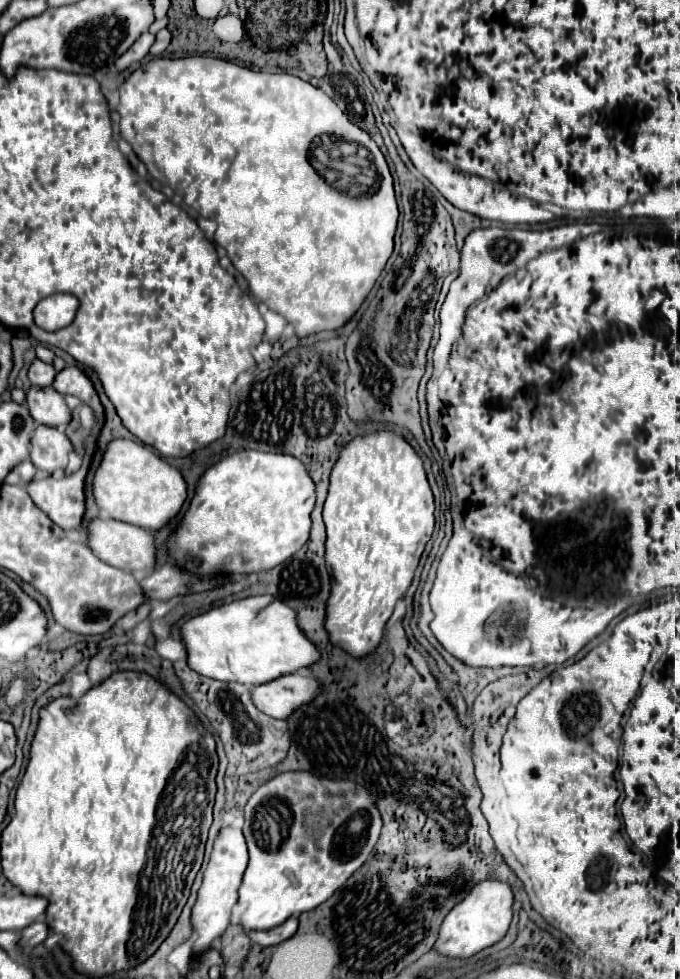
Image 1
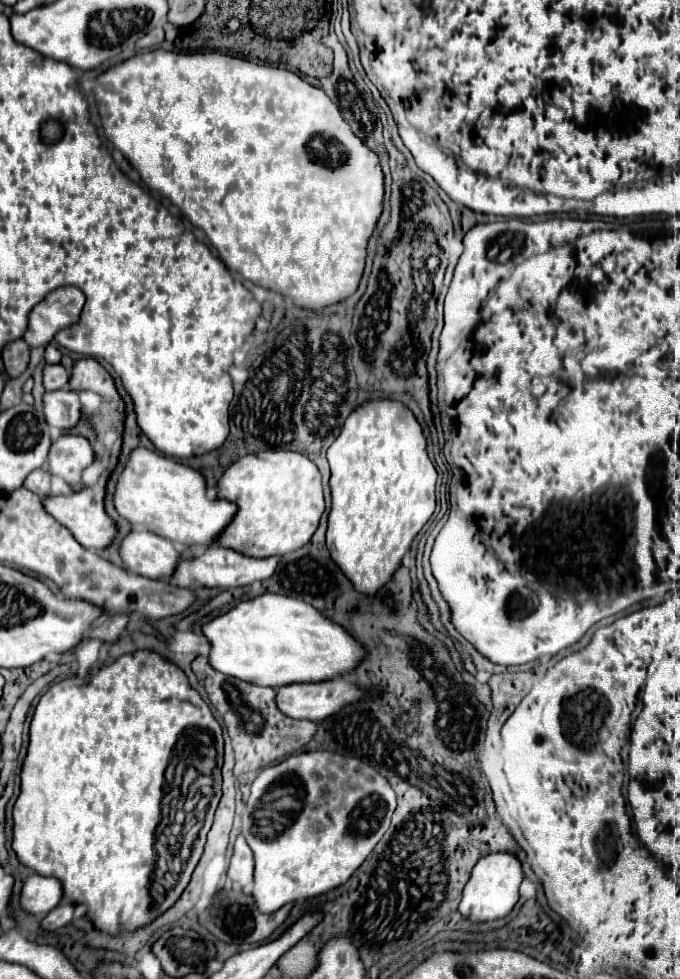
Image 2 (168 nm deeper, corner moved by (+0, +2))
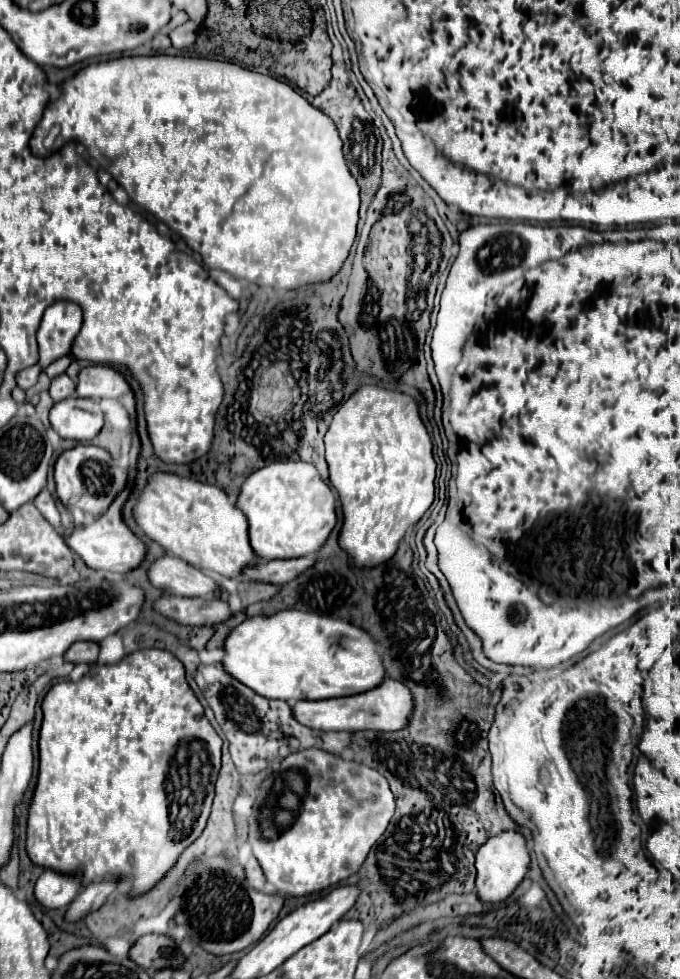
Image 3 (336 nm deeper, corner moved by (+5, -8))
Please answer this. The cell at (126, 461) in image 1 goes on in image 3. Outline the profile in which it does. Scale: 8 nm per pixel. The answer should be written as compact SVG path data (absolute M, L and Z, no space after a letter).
M154 474L134 508L134 516L148 538L200 570L212 570L226 578L242 578L246 568L260 562L250 548L246 514L216 486L176 474Z

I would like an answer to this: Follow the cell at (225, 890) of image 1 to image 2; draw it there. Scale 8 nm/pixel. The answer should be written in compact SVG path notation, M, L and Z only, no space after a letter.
M237 836L235 840L227 878L239 886L249 886L253 882L253 854L243 836Z

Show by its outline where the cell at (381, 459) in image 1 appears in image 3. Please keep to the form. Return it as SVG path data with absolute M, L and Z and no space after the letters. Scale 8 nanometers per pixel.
M360 386L350 400L336 410L336 416L324 436L324 444L330 480L340 494L344 510L340 546L352 556L356 566L376 566L390 560L394 550L398 550L398 542L404 538L408 526L416 524L434 500L436 462L432 458L432 442L420 418L416 400L408 394L386 390L382 386Z

